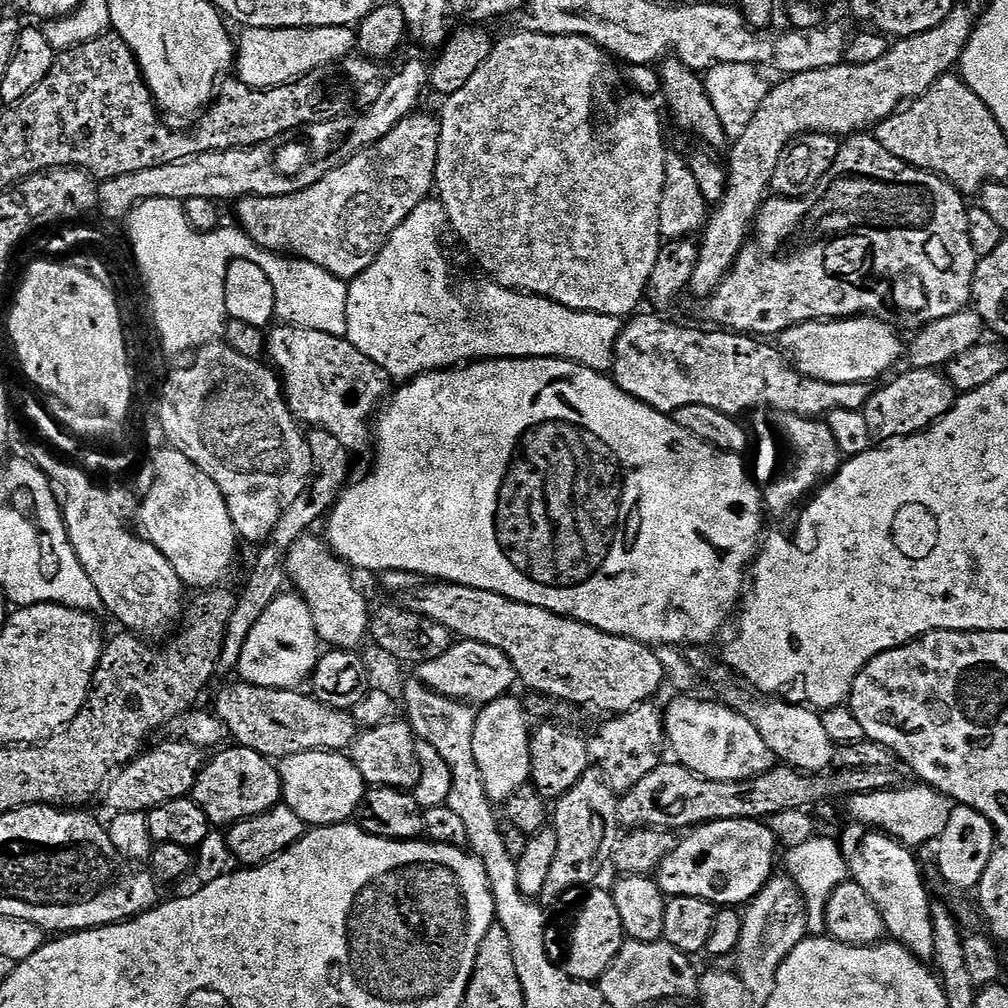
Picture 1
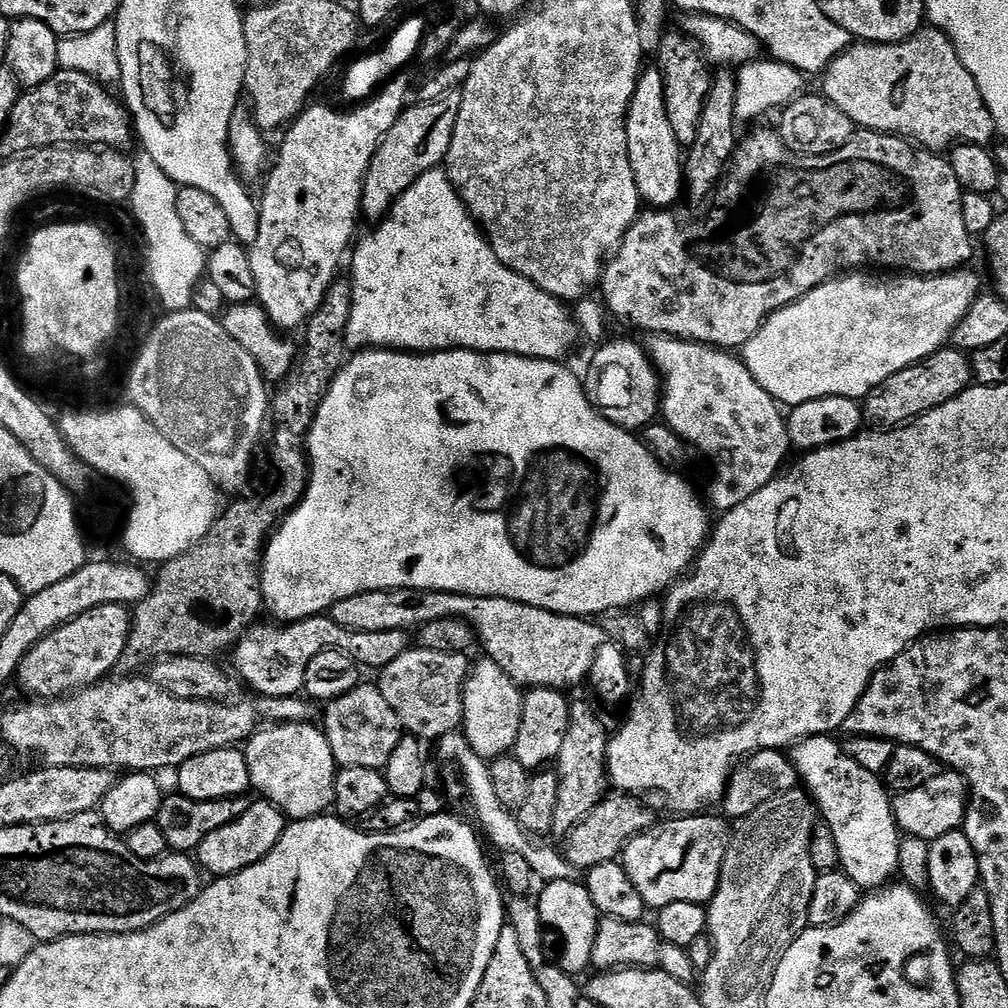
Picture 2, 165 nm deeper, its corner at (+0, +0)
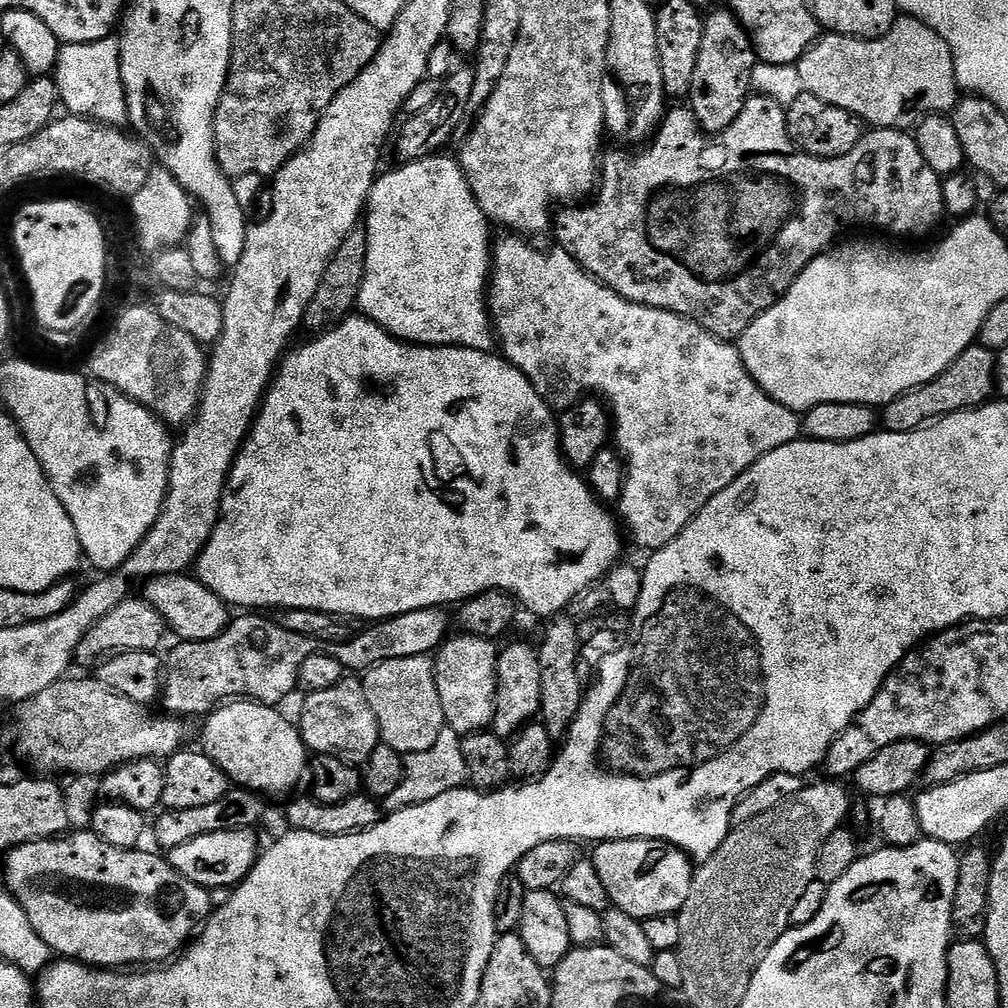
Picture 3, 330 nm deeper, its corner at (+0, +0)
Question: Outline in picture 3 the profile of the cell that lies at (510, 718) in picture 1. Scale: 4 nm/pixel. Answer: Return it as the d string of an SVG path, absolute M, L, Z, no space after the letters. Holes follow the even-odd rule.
M456 634L440 645L434 656L436 666L436 685L438 698L442 702L444 723L459 734L485 731L492 723L494 702L496 701L496 658L498 648L491 640L483 640L477 636Z

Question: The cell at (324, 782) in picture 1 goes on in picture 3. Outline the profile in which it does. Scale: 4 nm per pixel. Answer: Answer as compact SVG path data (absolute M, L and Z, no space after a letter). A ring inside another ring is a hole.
M236 698L221 703L204 722L202 751L227 774L233 785L269 794L295 793L303 780L305 783L310 772L308 747L300 736L299 727L293 721L291 724L280 710L247 698Z

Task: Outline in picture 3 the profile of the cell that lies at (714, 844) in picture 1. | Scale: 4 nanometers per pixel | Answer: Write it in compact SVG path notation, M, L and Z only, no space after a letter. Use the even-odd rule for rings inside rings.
M606 840L590 853L598 876L606 885L611 907L641 922L679 913L690 898L694 861L687 852L665 840Z

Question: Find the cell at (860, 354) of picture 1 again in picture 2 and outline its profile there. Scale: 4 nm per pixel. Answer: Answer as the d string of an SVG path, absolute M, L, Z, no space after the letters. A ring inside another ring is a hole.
M968 271L941 272L938 276L888 274L885 275L888 276L885 280L880 276L860 276L864 274L844 274L839 278L833 278L828 283L810 290L810 294L806 294L801 300L795 300L790 306L775 312L758 330L758 334L754 334L754 338L750 338L750 342L744 345L742 349L744 365L748 367L758 386L762 386L762 390L770 393L772 399L781 406L795 406L827 396L841 396L857 402L863 401L864 397L870 394L870 390L886 382L890 374L898 374L898 370L906 370L912 364L925 360L927 356L932 356L939 348L945 347L951 341L952 331L958 326L958 322L962 322L962 318L966 318L966 310L970 310L970 306L982 292L979 278Z

